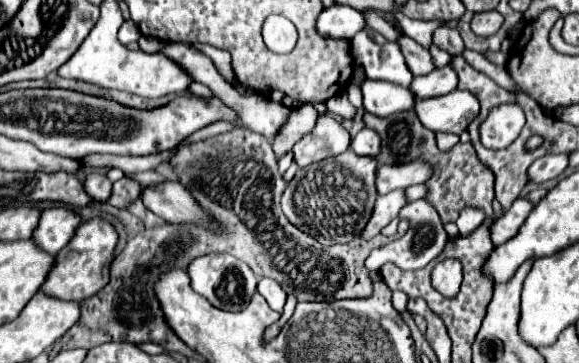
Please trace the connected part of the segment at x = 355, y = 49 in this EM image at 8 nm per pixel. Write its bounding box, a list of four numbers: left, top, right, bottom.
[351,32,413,86]

